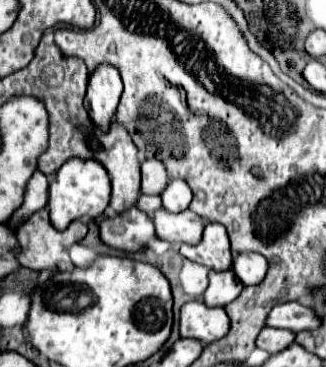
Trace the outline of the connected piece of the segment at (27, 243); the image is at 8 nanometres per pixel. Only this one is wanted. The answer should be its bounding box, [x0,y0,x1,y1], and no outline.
[17,209,87,271]

